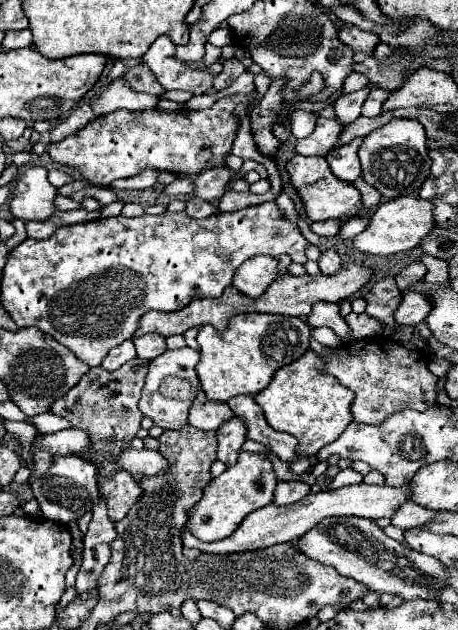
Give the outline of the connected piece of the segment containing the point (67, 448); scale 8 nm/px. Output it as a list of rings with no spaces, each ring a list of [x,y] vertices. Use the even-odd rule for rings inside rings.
[[[65,429],[65,431],[57,431],[51,435],[39,435],[39,437],[41,437],[41,443],[45,443],[45,447],[49,447],[57,455],[79,453],[85,447],[89,447],[89,439],[85,431],[77,431],[77,429]]]

